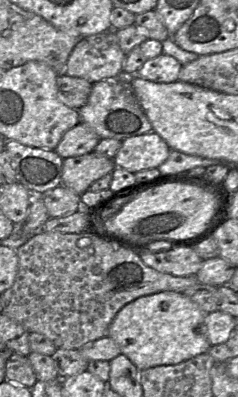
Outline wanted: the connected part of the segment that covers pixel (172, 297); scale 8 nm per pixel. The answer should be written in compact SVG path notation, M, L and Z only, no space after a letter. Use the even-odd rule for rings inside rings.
M162 291L125 305L110 324L108 336L140 371L176 365L209 351L211 344L202 334L205 317L206 313L184 293Z

